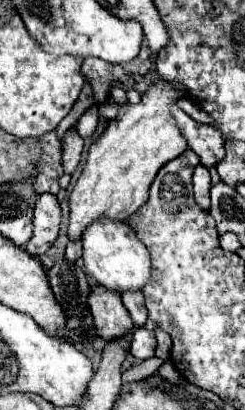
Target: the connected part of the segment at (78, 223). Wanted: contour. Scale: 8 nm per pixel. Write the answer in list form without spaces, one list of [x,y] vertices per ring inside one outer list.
[[[158,79],[148,87],[138,105],[122,105],[118,117],[108,123],[104,135],[90,145],[88,161],[70,193],[70,239],[80,239],[94,219],[110,217],[126,221],[146,203],[148,189],[160,167],[188,149],[188,141],[180,135],[170,113],[170,107],[182,97],[178,87]]]

